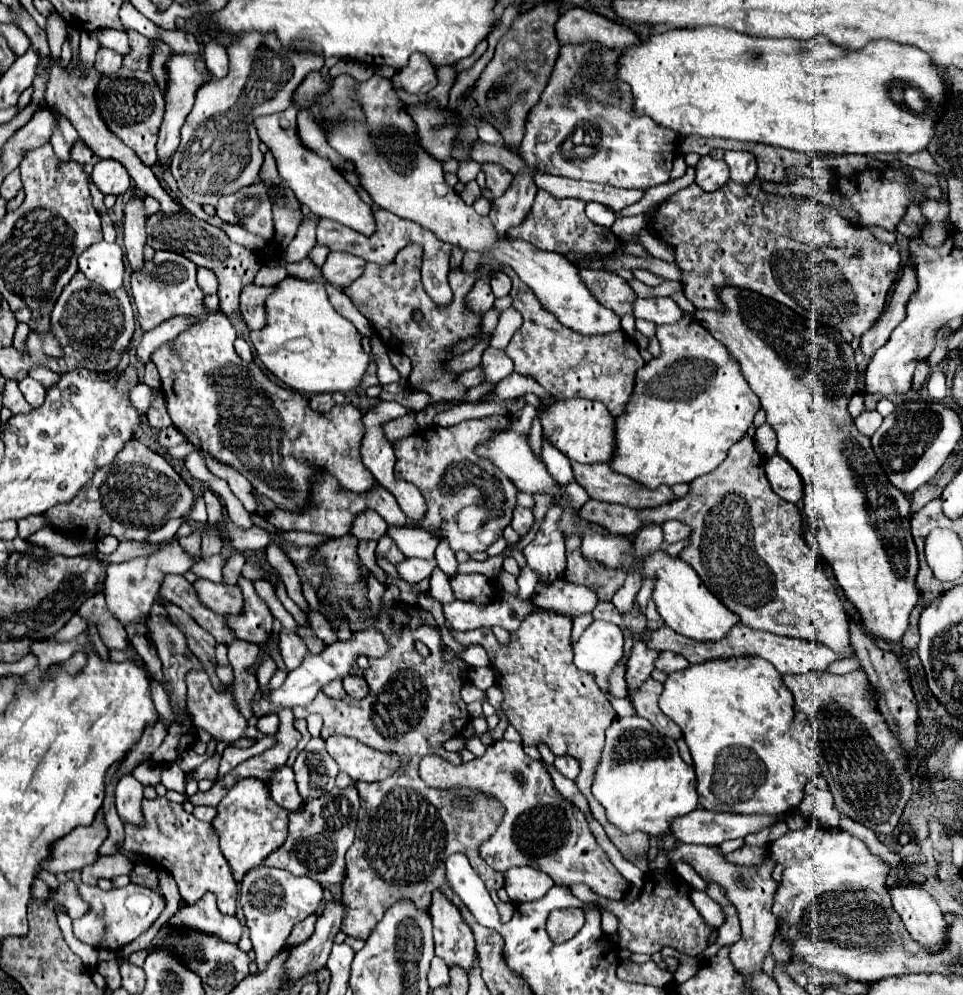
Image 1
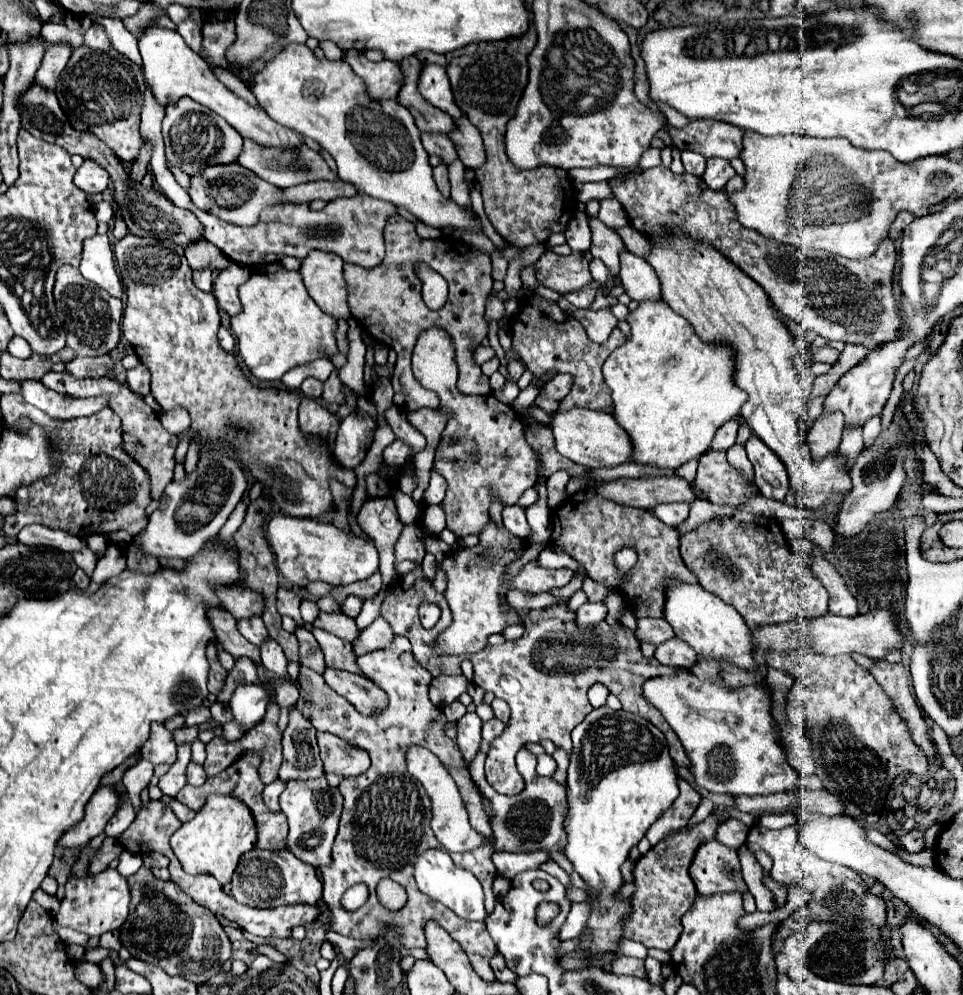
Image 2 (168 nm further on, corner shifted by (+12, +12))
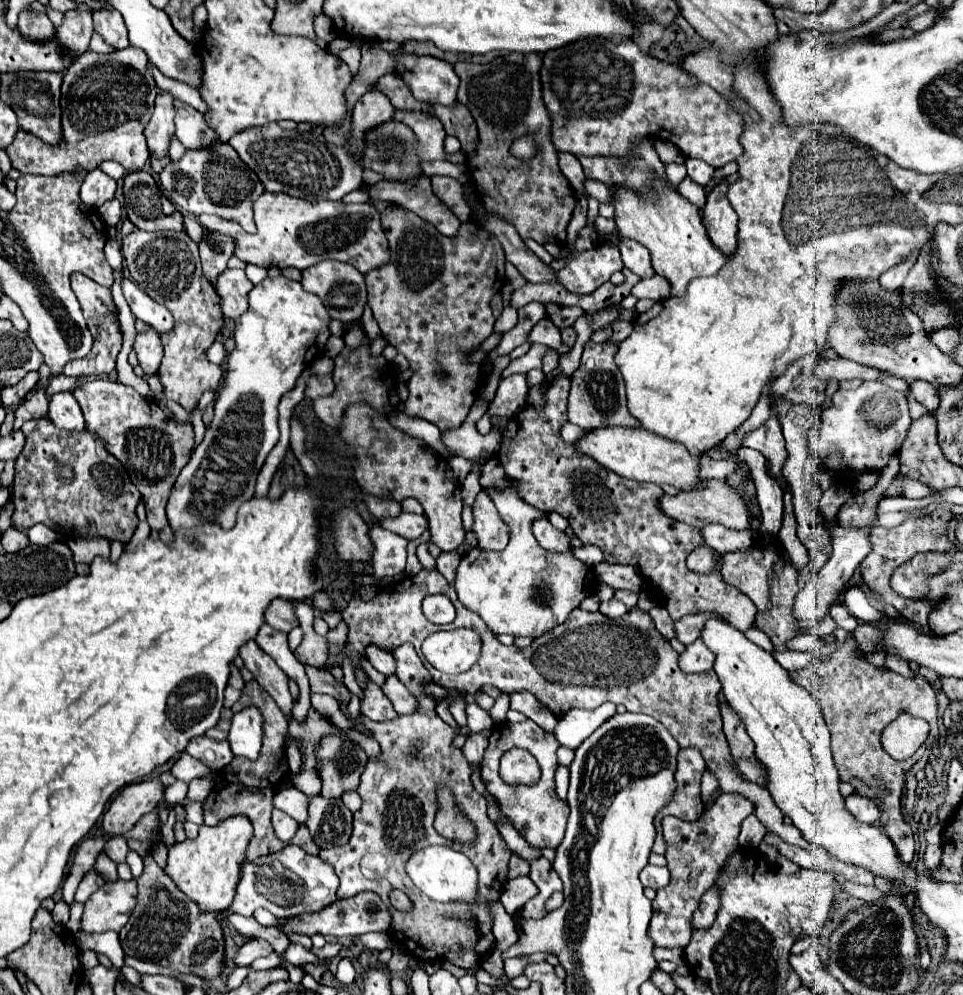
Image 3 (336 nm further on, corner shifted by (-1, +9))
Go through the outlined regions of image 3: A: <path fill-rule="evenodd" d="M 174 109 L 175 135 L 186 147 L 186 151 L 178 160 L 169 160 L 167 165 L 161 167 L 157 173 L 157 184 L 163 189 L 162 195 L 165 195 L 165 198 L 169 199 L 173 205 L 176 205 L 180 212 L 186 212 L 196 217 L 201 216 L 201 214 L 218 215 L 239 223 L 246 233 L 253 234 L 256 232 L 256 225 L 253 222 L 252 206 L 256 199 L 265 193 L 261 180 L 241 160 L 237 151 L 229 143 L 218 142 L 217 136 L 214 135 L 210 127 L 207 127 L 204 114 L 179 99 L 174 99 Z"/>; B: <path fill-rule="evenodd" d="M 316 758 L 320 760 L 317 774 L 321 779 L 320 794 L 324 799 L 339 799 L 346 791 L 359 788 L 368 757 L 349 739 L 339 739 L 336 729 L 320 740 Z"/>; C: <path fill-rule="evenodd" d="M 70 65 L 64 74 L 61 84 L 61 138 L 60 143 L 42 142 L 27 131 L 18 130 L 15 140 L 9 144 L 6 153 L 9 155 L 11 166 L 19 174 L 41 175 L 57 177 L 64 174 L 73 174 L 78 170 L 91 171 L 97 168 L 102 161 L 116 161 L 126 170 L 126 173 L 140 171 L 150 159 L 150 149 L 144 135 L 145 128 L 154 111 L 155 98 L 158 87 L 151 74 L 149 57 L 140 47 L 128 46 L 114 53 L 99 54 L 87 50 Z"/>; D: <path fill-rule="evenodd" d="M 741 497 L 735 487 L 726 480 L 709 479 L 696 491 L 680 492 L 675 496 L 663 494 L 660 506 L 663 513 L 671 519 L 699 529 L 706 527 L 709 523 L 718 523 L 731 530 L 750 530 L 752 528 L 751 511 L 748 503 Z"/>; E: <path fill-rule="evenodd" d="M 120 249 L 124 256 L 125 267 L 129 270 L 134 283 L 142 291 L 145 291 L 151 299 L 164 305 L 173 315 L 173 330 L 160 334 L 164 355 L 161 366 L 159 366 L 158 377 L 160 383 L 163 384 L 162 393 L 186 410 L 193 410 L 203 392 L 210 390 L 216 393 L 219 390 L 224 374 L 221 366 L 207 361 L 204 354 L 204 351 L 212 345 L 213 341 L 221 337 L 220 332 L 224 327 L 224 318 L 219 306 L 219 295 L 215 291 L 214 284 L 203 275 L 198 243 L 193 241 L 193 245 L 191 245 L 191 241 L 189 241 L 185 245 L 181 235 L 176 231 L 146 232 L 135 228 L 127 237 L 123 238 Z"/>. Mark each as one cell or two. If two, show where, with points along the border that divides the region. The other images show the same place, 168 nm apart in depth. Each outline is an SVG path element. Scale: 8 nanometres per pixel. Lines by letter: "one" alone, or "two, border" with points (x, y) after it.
A: two, border (217, 142), (202, 148), (186, 150)
B: one
C: one
D: one
E: one

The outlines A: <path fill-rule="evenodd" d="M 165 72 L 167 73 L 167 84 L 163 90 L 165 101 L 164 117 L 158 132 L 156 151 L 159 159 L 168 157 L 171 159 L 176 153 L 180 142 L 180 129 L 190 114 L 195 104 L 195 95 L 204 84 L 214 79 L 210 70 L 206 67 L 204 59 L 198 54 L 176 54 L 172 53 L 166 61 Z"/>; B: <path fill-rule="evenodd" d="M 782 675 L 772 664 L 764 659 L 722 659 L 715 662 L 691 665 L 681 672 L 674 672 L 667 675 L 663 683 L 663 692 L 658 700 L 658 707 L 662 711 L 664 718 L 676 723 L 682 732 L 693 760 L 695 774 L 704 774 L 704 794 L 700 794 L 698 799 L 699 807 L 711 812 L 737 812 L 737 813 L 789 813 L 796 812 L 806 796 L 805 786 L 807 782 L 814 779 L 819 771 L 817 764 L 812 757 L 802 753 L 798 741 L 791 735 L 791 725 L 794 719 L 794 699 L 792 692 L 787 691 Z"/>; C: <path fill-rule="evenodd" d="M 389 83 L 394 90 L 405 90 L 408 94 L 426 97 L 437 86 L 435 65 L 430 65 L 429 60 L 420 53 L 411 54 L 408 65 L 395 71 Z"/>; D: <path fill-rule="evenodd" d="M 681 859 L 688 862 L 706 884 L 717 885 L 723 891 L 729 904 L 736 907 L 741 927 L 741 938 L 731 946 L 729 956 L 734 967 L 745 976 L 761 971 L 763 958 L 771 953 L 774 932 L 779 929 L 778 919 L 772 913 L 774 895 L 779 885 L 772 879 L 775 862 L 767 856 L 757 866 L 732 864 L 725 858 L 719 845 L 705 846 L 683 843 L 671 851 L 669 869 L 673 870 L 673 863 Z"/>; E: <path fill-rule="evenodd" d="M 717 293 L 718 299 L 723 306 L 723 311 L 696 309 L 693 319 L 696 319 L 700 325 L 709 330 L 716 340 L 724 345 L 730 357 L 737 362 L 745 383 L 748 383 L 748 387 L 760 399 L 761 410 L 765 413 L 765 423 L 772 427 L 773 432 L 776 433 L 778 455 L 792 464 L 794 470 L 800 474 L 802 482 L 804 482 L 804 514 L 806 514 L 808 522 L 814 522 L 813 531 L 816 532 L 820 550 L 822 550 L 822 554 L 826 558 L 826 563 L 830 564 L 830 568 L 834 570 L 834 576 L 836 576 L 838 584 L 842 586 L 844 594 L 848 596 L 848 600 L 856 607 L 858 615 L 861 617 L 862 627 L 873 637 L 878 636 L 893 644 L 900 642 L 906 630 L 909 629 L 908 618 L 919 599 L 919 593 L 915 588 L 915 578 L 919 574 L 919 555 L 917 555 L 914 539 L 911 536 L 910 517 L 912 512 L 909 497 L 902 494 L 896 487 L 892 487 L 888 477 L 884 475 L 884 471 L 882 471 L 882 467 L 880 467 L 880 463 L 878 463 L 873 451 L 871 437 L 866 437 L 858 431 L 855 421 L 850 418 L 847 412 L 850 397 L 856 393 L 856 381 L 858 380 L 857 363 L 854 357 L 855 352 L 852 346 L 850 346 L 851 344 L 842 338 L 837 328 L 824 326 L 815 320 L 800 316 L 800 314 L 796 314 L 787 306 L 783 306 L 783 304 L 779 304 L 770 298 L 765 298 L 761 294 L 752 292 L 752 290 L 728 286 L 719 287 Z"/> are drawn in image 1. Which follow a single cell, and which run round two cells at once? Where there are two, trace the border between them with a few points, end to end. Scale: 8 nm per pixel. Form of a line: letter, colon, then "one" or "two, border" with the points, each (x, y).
A: one
B: one
C: one
D: one
E: one

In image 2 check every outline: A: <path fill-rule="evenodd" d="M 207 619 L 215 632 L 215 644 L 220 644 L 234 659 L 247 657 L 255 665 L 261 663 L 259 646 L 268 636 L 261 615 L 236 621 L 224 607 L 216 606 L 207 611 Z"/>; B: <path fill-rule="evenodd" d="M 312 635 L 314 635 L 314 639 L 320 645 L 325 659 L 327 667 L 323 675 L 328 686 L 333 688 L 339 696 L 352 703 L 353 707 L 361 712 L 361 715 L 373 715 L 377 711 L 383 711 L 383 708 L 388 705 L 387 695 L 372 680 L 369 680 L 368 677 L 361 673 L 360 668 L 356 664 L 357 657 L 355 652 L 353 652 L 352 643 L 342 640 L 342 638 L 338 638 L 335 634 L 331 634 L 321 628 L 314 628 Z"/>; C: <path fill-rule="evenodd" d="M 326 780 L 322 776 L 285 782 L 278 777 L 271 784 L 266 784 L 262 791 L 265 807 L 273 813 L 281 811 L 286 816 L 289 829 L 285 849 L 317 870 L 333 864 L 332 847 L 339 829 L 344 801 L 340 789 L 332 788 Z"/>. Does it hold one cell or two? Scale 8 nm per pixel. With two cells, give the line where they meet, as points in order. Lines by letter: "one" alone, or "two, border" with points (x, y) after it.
A: two, border (237, 621), (236, 628), (238, 631), (258, 647)
B: two, border (327, 667), (344, 670), (360, 673)
C: two, border (287, 782), (278, 798), (280, 810)

